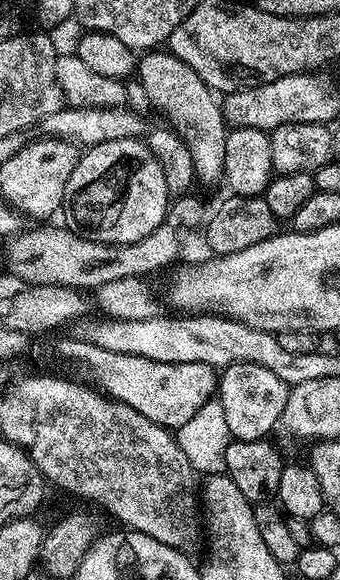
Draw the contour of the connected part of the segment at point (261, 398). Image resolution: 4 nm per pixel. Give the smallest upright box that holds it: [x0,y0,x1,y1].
[216,363,291,441]

